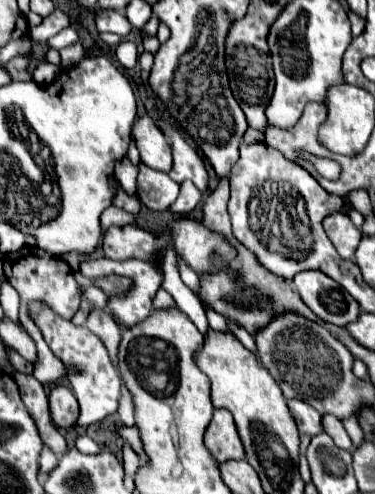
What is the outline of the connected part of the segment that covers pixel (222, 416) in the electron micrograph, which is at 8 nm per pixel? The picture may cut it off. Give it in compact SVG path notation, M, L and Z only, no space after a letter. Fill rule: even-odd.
M227 409L213 411L213 419L209 423L209 429L205 431L205 447L209 447L217 463L223 463L227 459L245 459L239 433Z

